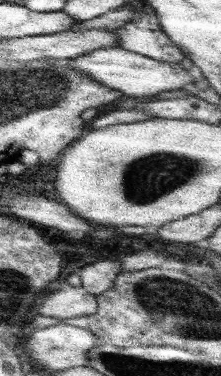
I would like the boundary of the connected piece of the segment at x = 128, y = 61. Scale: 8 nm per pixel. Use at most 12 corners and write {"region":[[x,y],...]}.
{"region":[[120,47],[94,49],[68,66],[126,97],[193,83],[169,64]]}

